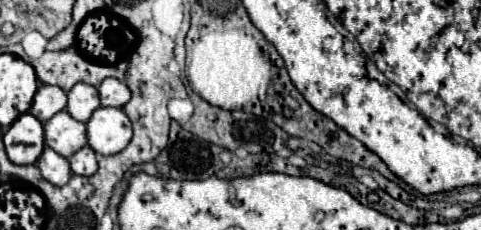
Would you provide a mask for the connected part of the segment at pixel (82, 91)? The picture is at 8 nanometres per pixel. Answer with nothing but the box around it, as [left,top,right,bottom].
[66,83,100,121]

